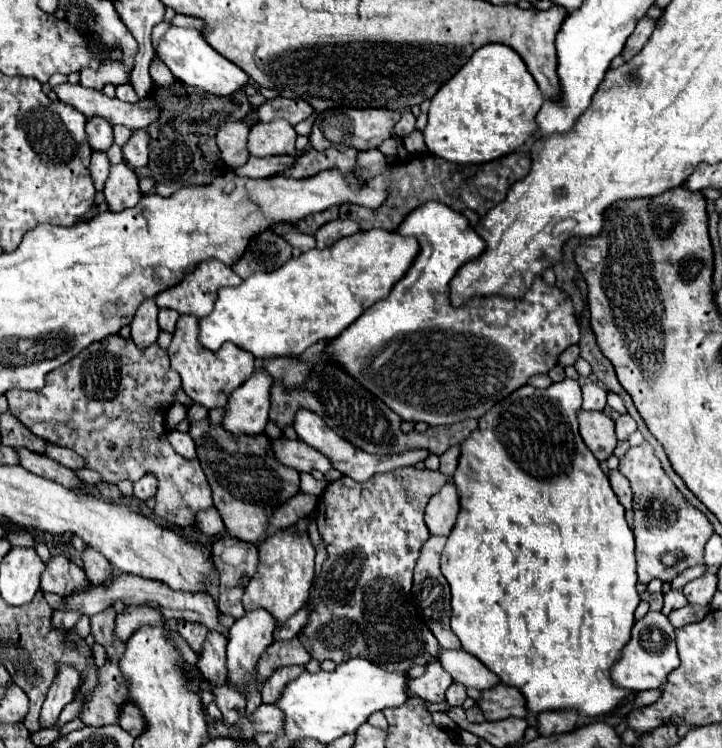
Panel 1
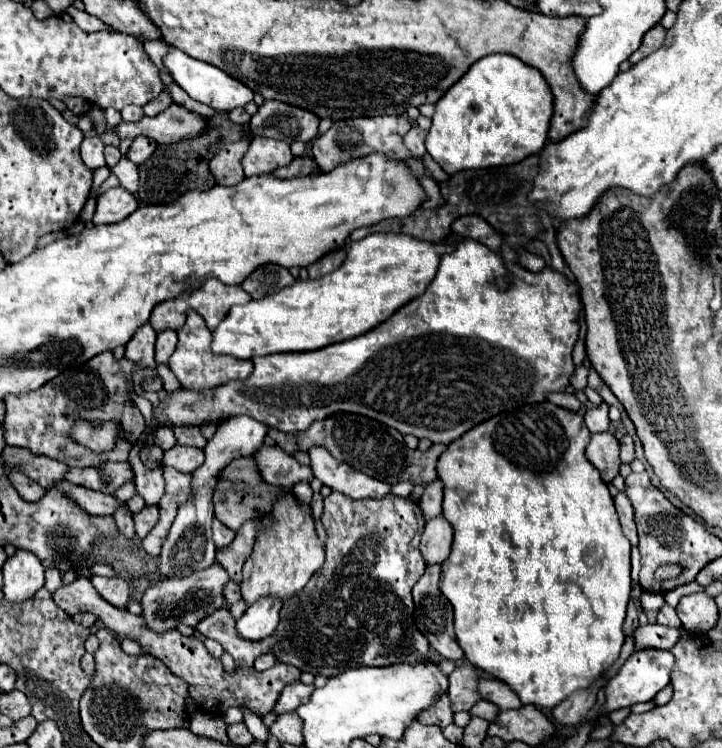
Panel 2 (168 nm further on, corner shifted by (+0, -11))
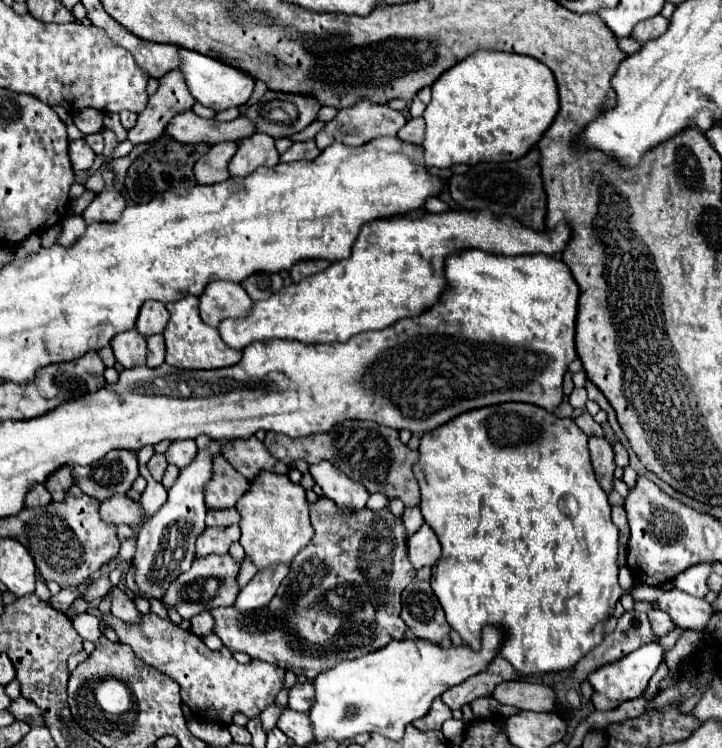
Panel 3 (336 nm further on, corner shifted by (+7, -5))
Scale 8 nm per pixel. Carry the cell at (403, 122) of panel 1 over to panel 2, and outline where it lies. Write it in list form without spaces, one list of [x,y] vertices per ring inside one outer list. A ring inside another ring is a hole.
[[[416,125],[416,127],[412,127],[412,129],[404,135],[404,145],[406,145],[414,155],[422,157],[422,155],[426,153],[426,147],[424,147],[426,135],[428,135],[428,131],[424,131],[424,129],[420,129],[420,127]]]

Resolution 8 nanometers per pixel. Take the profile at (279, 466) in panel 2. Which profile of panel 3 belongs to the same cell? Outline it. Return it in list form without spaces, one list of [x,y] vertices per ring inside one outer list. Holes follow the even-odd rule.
[[[255,435],[249,439],[235,439],[227,447],[223,447],[225,459],[231,461],[231,465],[245,475],[249,481],[253,481],[261,471],[271,473],[289,473],[289,465],[275,459],[263,441],[259,441]]]

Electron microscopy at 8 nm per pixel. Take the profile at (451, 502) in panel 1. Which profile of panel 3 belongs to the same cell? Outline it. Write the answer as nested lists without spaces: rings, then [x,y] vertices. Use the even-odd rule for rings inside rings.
[[[427,523],[421,525],[421,529],[409,537],[407,545],[409,545],[409,559],[415,569],[421,569],[425,565],[433,567],[441,557],[439,539],[435,531],[429,529]]]

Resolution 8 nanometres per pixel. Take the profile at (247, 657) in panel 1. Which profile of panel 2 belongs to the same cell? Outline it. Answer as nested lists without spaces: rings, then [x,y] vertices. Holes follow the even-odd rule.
[[[268,595],[268,599],[258,599],[236,621],[238,633],[250,641],[260,641],[264,637],[270,637],[278,625],[280,607],[282,603],[280,599],[276,599],[276,595]]]

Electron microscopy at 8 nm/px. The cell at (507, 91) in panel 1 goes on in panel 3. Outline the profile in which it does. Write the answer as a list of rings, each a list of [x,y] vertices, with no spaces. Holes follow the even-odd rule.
[[[477,51],[465,61],[457,63],[449,73],[443,73],[433,85],[433,99],[425,109],[425,165],[429,167],[451,167],[457,163],[477,165],[483,161],[501,163],[523,157],[553,123],[555,113],[559,111],[557,83],[551,69],[537,59],[527,55],[507,53],[507,51]]]

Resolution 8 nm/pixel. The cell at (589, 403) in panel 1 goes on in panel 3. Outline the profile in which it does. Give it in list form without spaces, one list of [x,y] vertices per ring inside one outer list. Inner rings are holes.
[[[587,411],[581,413],[581,415],[575,419],[575,423],[577,423],[577,425],[581,427],[581,431],[583,431],[585,435],[589,435],[589,437],[591,437],[591,435],[599,435],[599,437],[603,435],[601,425],[599,425],[599,423],[597,423],[597,421],[587,413]]]

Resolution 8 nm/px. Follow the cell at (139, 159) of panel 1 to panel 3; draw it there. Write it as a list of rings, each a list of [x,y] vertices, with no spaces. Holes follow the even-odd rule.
[[[169,71],[165,77],[159,81],[159,89],[155,95],[149,97],[147,107],[139,113],[139,119],[133,129],[129,129],[127,139],[133,145],[139,143],[151,143],[159,139],[165,131],[165,125],[169,119],[177,113],[189,111],[193,107],[195,99],[191,97],[181,71]]]

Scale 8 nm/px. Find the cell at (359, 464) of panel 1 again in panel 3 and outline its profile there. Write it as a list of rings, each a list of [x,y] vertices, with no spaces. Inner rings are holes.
[[[325,459],[309,465],[309,473],[323,489],[323,495],[333,499],[345,511],[361,509],[369,499],[369,491],[359,481],[347,477],[341,469],[337,469]]]

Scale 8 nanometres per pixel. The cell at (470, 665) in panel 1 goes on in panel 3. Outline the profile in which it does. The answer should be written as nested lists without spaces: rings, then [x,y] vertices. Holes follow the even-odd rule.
[[[505,681],[499,683],[493,691],[493,697],[505,705],[513,705],[517,709],[531,709],[531,711],[553,711],[555,707],[555,693],[537,683],[527,681]]]

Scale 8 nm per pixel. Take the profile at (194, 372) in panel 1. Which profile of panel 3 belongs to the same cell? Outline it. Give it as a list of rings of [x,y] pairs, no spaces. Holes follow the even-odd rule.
[[[187,295],[175,303],[169,303],[167,309],[171,313],[171,321],[167,329],[163,331],[163,337],[167,341],[167,357],[165,363],[179,367],[179,369],[219,369],[219,367],[231,367],[241,361],[241,353],[231,349],[219,335],[215,327],[209,327],[199,317],[199,299],[193,295]]]

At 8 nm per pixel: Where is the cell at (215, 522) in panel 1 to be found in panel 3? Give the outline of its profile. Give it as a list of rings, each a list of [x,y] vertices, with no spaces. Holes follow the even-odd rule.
[[[227,509],[227,511],[207,511],[207,527],[229,527],[239,523],[239,513],[237,509]]]

